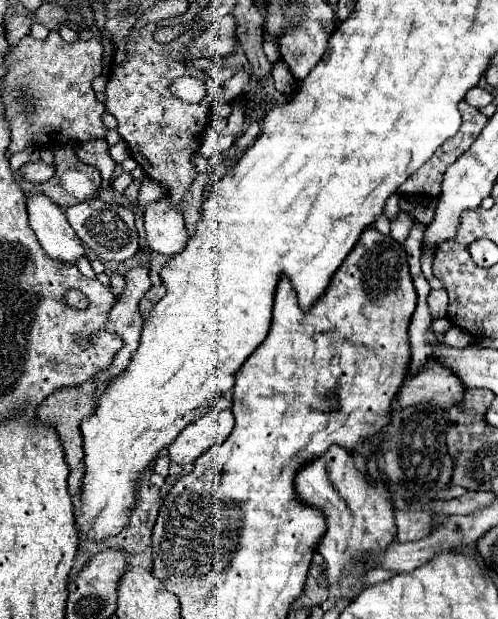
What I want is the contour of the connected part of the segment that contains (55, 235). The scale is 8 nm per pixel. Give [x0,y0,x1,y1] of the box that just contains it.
[28,197,86,265]

